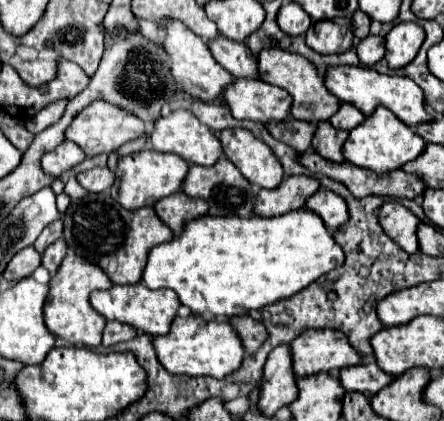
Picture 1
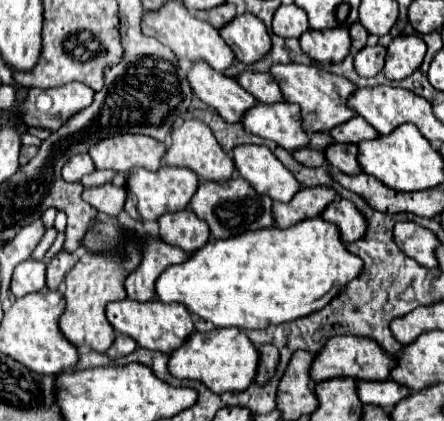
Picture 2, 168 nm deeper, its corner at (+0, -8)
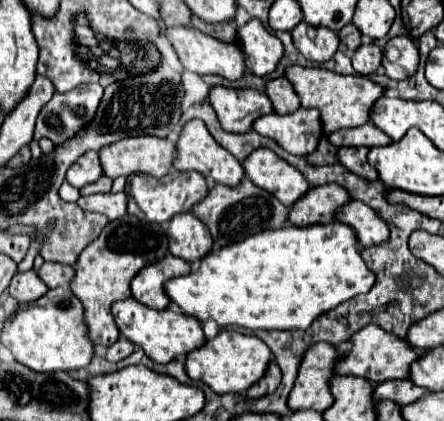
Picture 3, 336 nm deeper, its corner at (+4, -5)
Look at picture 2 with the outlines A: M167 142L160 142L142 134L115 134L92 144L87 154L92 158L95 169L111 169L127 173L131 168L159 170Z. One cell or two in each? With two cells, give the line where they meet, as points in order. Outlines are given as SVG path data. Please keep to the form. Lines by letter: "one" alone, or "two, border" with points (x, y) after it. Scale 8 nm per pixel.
A: one

